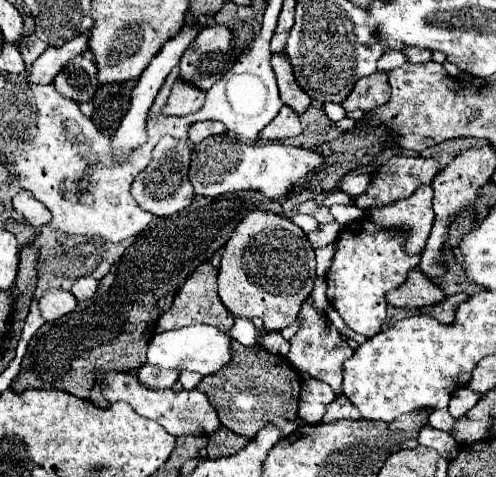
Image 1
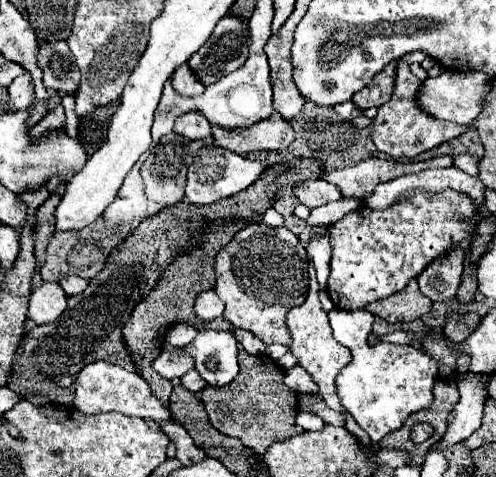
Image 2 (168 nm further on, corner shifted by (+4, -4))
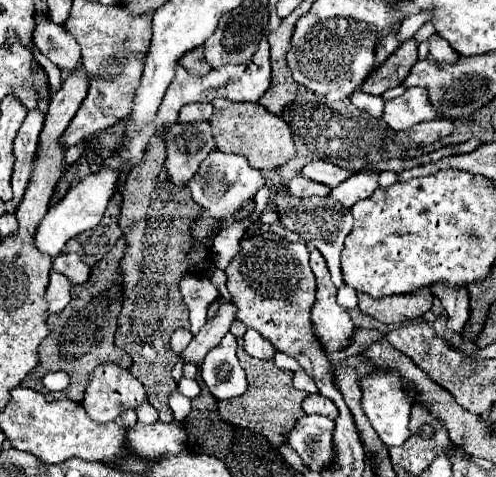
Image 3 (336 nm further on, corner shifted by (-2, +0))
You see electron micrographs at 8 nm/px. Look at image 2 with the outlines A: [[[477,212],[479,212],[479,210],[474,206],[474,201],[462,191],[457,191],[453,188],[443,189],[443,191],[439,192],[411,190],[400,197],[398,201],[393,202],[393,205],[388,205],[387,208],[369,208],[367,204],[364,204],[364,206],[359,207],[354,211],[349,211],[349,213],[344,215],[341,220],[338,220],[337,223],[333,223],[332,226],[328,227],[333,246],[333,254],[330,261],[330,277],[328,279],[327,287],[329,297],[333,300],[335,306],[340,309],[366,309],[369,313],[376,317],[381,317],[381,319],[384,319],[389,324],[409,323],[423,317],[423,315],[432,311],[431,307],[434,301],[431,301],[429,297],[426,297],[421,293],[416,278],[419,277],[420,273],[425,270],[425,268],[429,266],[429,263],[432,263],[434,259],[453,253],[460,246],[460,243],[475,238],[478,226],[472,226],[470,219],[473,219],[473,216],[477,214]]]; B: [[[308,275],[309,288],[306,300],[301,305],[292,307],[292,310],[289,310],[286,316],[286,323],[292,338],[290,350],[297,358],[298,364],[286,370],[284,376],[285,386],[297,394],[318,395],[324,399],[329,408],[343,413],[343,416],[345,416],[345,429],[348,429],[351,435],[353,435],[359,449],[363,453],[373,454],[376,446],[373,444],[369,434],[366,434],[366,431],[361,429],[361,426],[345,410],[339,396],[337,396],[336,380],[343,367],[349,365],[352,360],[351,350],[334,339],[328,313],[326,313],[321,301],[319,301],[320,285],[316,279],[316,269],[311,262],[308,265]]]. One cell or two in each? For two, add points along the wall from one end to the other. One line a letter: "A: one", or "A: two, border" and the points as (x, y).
A: two, border (415, 279), (413, 278), (401, 290), (369, 302), (364, 308)
B: two, border (297, 364), (318, 386), (318, 394)

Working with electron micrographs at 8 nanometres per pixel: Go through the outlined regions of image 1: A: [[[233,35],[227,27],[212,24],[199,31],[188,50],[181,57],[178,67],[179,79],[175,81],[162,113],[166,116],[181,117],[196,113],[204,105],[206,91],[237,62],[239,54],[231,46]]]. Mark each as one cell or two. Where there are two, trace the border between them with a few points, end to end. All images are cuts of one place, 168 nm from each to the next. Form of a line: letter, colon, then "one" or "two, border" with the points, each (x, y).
A: two, border (178, 80), (183, 80), (205, 92)

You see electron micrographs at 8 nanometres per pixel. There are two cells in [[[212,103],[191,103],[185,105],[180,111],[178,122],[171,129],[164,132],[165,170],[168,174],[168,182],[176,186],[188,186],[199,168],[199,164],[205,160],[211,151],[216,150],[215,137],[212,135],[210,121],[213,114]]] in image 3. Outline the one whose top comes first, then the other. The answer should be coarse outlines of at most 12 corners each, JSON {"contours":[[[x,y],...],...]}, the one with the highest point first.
{"contours":[[[191,103],[180,111],[181,124],[210,122],[212,103]],[[210,122],[164,132],[168,182],[188,186],[211,151]]]}

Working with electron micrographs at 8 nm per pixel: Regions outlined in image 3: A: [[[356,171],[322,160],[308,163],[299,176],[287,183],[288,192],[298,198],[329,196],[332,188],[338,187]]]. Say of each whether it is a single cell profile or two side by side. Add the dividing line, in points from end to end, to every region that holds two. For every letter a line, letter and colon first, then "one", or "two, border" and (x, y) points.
A: two, border (300, 174), (312, 180), (323, 182), (331, 188)

